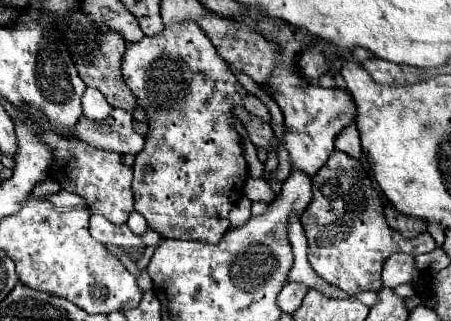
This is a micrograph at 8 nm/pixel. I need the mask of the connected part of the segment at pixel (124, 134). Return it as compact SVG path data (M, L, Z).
M113 111L105 121L91 121L81 115L75 125L75 133L75 137L93 147L113 149L121 155L137 155L145 143L143 137L133 131L133 117L127 111Z

